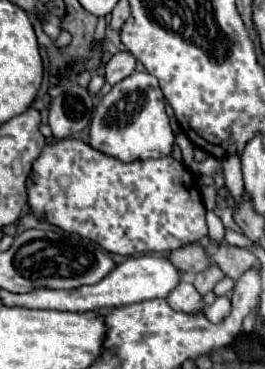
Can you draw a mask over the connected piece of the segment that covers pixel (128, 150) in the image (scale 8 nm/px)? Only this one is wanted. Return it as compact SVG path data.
M132 72L118 82L112 92L102 96L94 110L90 126L90 144L108 156L116 156L124 162L140 158L160 158L172 152L174 132L164 106L164 94L158 80L148 72Z

